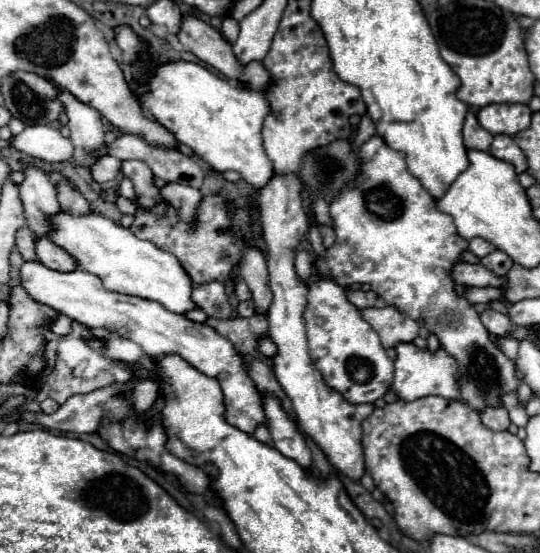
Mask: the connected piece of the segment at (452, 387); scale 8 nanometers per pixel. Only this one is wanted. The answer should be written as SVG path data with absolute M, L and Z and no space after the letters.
M398 343L396 345L396 361L394 361L394 381L392 391L404 399L414 401L426 395L438 395L444 399L462 399L460 393L460 367L458 361L446 353L444 347L438 347L434 353L430 349L420 349L414 343Z

